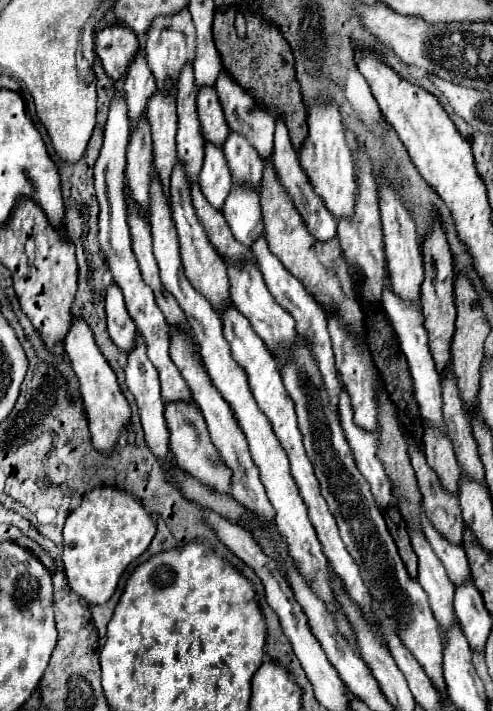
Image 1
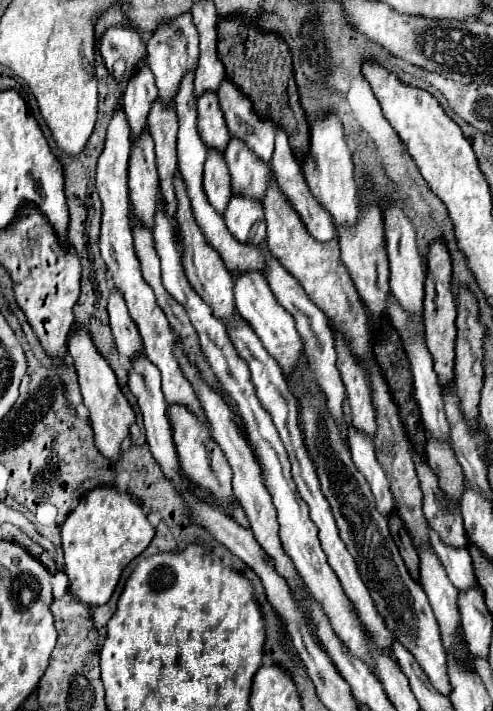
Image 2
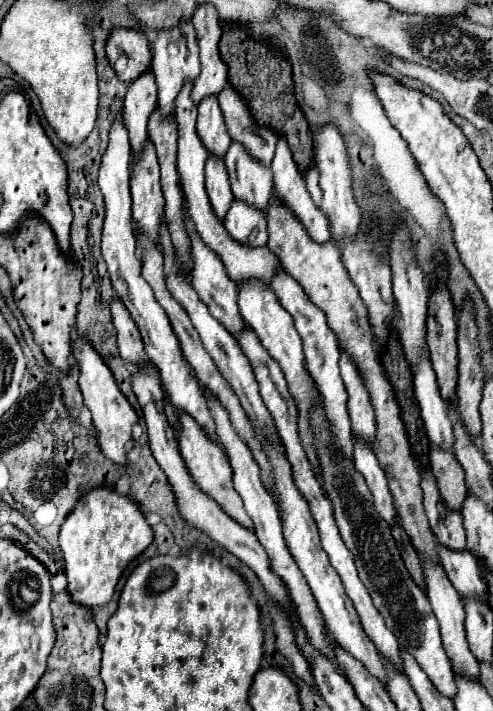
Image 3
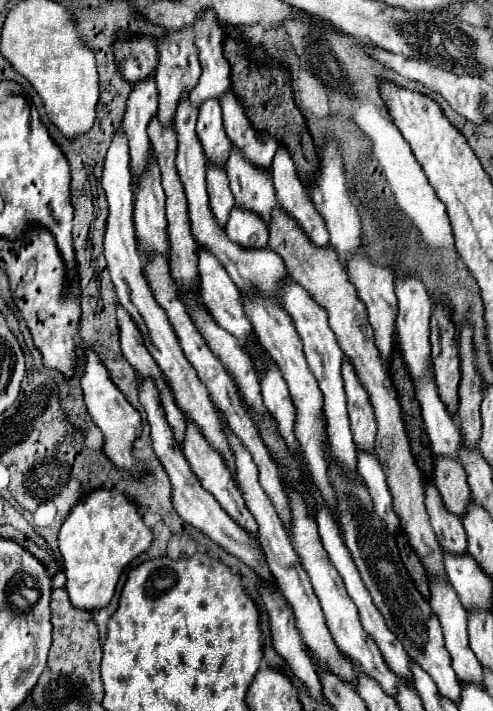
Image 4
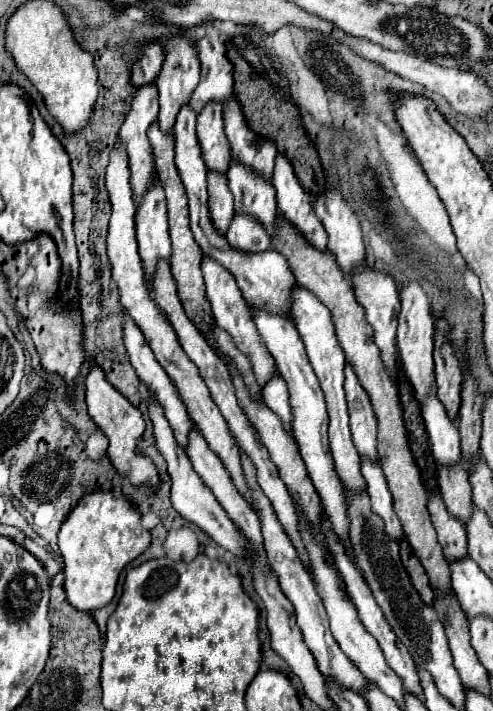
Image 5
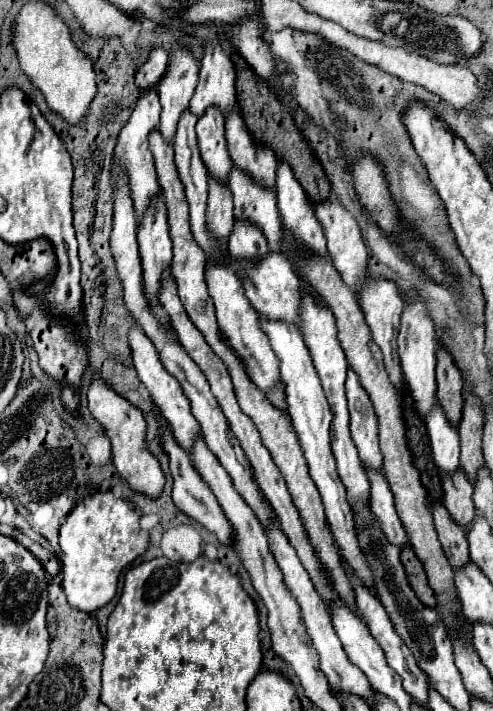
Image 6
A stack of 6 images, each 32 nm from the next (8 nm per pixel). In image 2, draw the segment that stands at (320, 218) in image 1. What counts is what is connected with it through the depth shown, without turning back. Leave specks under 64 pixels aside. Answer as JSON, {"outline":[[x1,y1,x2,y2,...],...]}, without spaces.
{"outline":[[276,128,276,150,274,150,274,156,272,156,272,162,270,162,270,168,274,172,274,180,278,182,280,190,284,192,284,196,290,200,292,208,298,212,298,216,302,218,306,230,320,242,324,240,332,240,336,236,336,226,332,224,332,216,328,216,328,212,324,212,324,208,320,208,320,204,316,204,312,192,308,192,308,184,304,180,304,174,302,174,302,168,300,168,300,162,296,160,292,148,290,148,290,142,288,142,288,134,284,132,284,128]]}

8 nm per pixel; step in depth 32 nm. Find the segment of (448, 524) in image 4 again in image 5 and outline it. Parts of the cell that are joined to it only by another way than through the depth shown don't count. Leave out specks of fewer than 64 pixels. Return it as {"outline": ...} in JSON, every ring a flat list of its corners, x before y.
{"outline":[[428,490,428,512,438,534,438,542,444,548,444,556,448,560,464,558,468,554,464,524,446,510,440,492,436,490]]}

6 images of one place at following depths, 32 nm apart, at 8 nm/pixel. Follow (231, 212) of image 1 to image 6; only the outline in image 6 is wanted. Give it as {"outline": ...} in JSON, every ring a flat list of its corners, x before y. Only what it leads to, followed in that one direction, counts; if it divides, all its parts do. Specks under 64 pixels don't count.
{"outline":[[236,220,228,236,228,250,232,256,240,256,240,260,246,262,264,256,270,248,260,228,252,228,252,224,240,224,240,220]]}

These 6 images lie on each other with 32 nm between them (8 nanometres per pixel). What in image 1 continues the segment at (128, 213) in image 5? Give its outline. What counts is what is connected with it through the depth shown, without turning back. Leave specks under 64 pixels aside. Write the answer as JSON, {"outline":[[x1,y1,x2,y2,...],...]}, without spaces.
{"outline":[[116,90,114,98,110,100,108,106,108,120,104,124,104,142,100,156,94,166,94,188,96,188,96,198,100,204,100,216,98,216,98,230,100,230,100,250,104,260,108,260,108,268,112,272,114,282,120,286,128,314,136,322,138,330,142,332,146,346,148,346,148,358,152,360,154,368,160,374,160,386,162,386,162,398,164,402,172,400,190,400,190,388,186,386,184,378,180,376,178,368,170,360,168,354,168,322,164,320,164,314,154,302,152,290,142,282,140,268,136,262,136,256,132,252,132,242,130,242,130,230,126,222,126,196,124,196,124,166,126,166,126,146,128,146,128,134,130,134,130,120,128,120,128,110,124,104,124,92]]}

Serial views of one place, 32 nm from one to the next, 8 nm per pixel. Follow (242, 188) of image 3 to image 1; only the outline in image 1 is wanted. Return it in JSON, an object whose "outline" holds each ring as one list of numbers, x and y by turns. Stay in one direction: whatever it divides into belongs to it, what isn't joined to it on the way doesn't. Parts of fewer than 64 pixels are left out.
{"outline":[[230,132,222,148,228,168,232,172,232,182,250,184,258,190,264,170,264,162,260,154,254,148,250,148,248,140,244,140,244,136,240,136,238,132]]}

